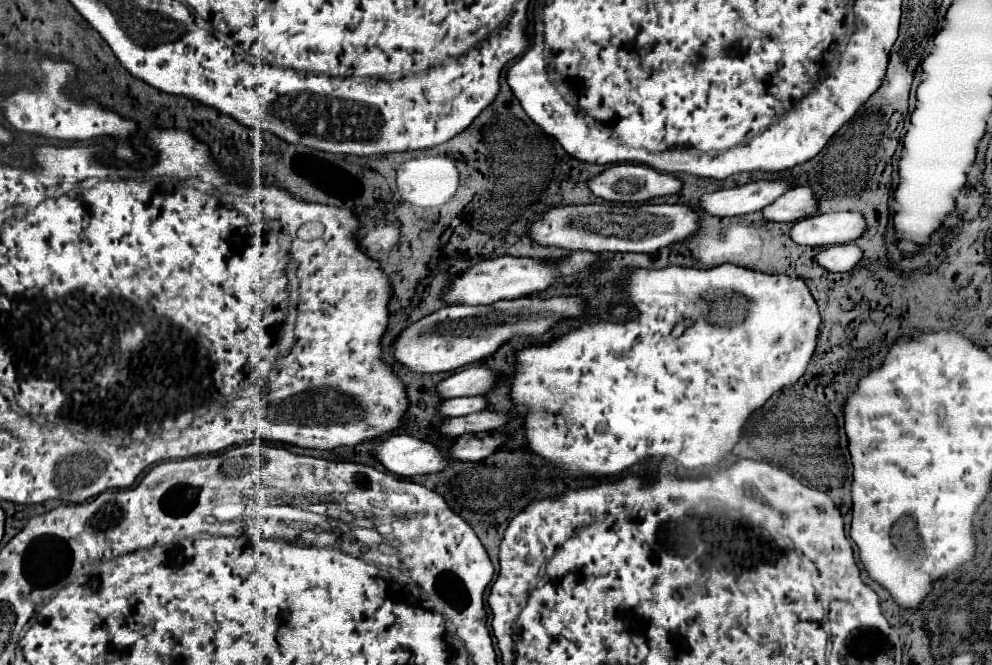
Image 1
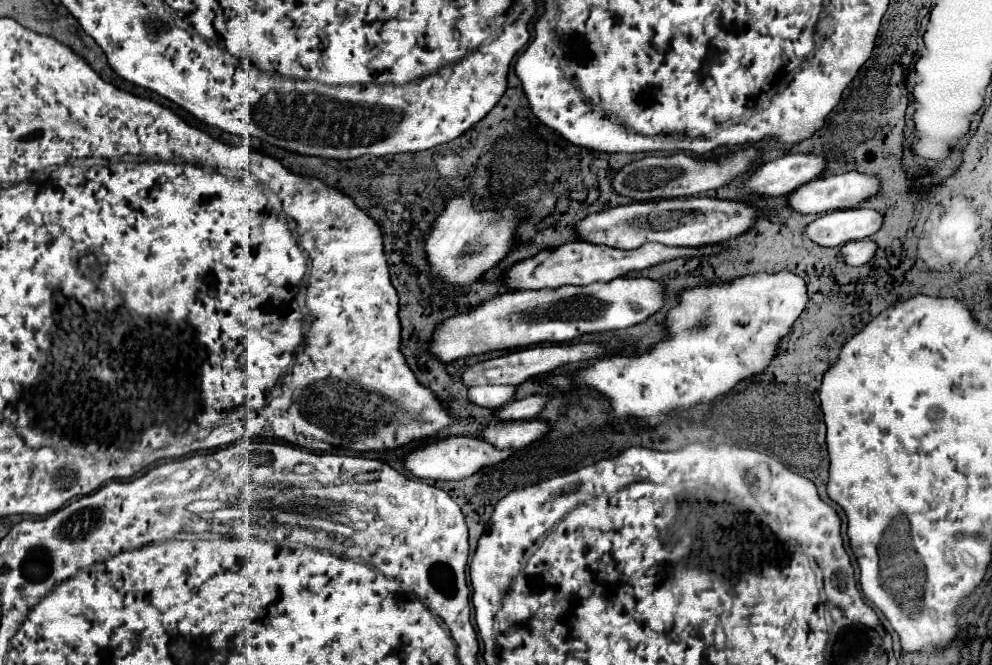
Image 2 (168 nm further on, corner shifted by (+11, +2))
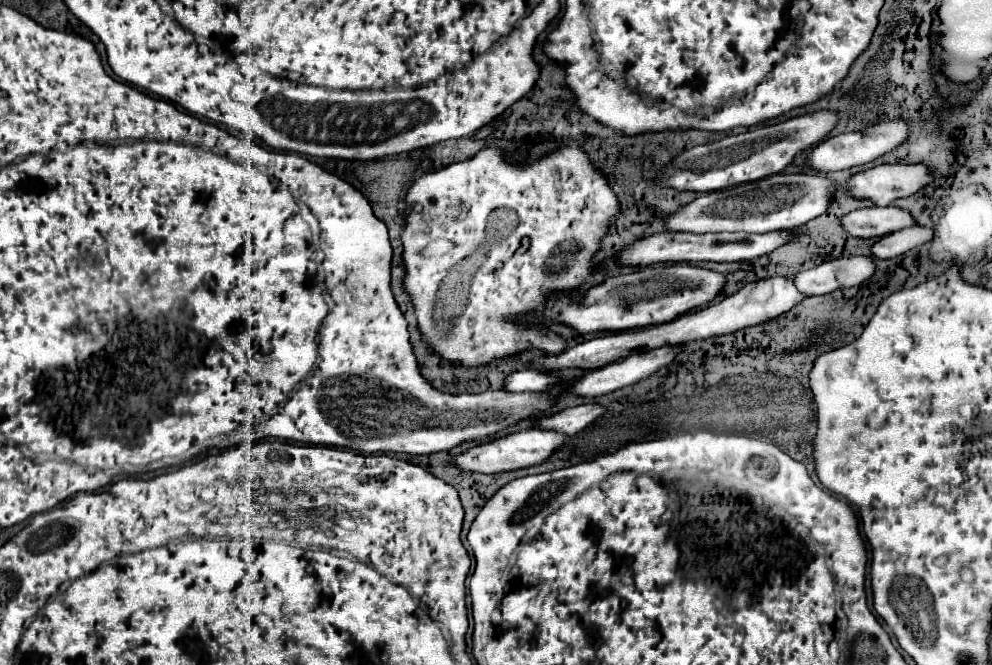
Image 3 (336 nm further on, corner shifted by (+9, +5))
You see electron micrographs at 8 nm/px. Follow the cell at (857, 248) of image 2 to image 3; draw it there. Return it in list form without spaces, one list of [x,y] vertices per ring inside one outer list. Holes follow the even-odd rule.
[[[910,226],[910,228],[904,228],[904,230],[892,232],[888,236],[882,236],[878,242],[872,244],[870,252],[878,260],[896,258],[896,256],[902,256],[904,252],[912,250],[914,246],[924,244],[926,240],[930,240],[930,230],[928,228]]]

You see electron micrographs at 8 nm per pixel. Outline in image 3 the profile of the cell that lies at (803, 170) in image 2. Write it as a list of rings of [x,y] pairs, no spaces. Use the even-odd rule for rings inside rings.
[[[892,120],[892,122],[882,122],[878,126],[872,126],[868,130],[862,132],[848,132],[848,134],[838,134],[834,138],[826,138],[820,144],[816,144],[808,154],[804,164],[818,174],[826,174],[826,172],[836,172],[836,170],[848,170],[854,166],[862,166],[868,164],[872,160],[876,160],[878,156],[894,150],[898,144],[902,144],[908,136],[908,124],[904,120]]]

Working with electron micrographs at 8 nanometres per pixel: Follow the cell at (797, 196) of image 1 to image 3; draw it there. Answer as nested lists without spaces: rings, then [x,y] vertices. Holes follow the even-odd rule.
[[[880,164],[852,174],[846,180],[846,192],[854,200],[868,200],[874,206],[890,206],[898,198],[912,196],[930,180],[932,176],[922,164]]]

